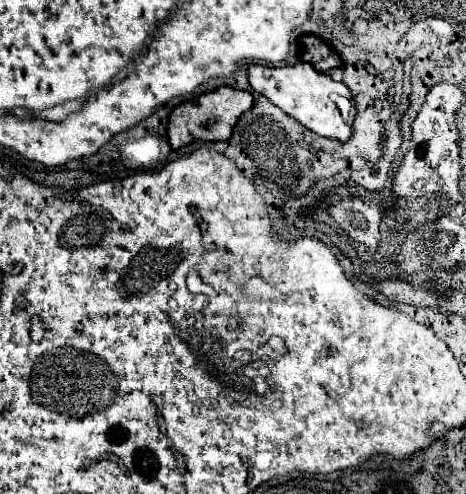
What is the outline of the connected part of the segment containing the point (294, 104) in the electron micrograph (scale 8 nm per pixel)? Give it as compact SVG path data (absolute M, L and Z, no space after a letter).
M296 63L292 67L264 67L264 65L250 65L248 69L248 79L254 91L266 95L274 105L278 105L284 113L300 121L306 129L338 139L338 141L348 141L352 135L352 127L346 125L344 117L340 115L336 103L330 99L330 93L340 93L352 99L350 89L344 83L334 81L326 73L318 73L310 63Z

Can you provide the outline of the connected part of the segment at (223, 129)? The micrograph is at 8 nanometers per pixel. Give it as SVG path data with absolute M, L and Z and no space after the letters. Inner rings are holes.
M220 87L212 93L200 95L198 99L180 103L172 113L170 113L170 123L168 123L168 141L172 149L182 149L194 141L226 141L232 135L234 123L252 107L254 95L246 91L238 91L232 87Z

